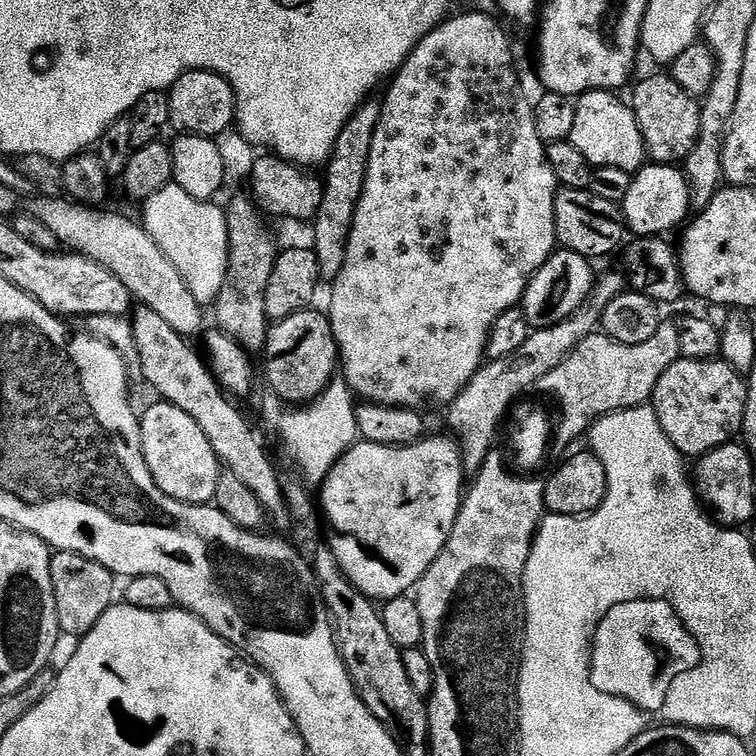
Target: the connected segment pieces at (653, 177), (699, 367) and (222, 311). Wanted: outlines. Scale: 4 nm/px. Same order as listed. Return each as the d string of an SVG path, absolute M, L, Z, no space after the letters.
M648 162L633 175L630 190L627 191L622 205L622 219L627 231L633 237L660 238L668 234L664 232L678 227L680 223L683 225L689 219L688 207L692 204L692 192L688 189L690 180L681 169L681 173L678 169L679 167L676 166Z
M681 358L670 365L662 378L658 378L650 406L655 410L666 438L674 442L676 449L686 458L699 458L724 444L733 443L741 435L747 401L745 377L724 359Z
M251 195L236 196L226 205L228 220L228 269L222 290L216 296L216 320L219 331L225 332L250 354L260 354L268 343L270 321L266 314L266 286L274 274L278 255L276 240L268 229L265 213L256 207Z

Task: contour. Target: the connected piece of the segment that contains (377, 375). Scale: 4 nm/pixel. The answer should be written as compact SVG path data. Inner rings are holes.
M484 12L454 16L433 28L412 49L399 72L391 77L387 85L388 93L382 96L380 121L374 130L374 146L370 150L366 182L348 234L342 270L331 281L332 301L326 307L326 315L334 330L342 379L361 401L385 404L387 408L416 410L421 407L419 404L427 400L441 406L451 404L485 363L488 336L492 333L494 322L506 310L517 307L523 301L528 279L548 261L558 244L554 222L558 185L554 170L550 170L550 162L546 158L544 140L538 138L538 130L534 126L533 105L524 101L516 85L508 36L500 29L499 22Z

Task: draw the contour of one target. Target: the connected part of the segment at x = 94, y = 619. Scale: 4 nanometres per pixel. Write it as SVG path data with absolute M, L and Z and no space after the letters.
M56 552L50 562L50 582L54 582L54 602L58 606L58 622L63 635L82 638L106 614L106 610L112 607L116 592L117 577L106 566L94 562L77 552Z

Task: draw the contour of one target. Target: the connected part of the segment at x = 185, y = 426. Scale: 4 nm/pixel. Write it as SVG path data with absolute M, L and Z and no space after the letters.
M167 402L155 403L142 412L140 433L142 434L142 454L146 458L146 466L150 466L150 474L154 478L158 490L162 490L162 494L166 494L170 498L181 500L183 504L211 505L216 499L222 465L214 454L210 441L206 439L206 434L202 434L202 426L198 426L198 422L194 422L194 418L190 418L190 414L178 410L178 406Z

